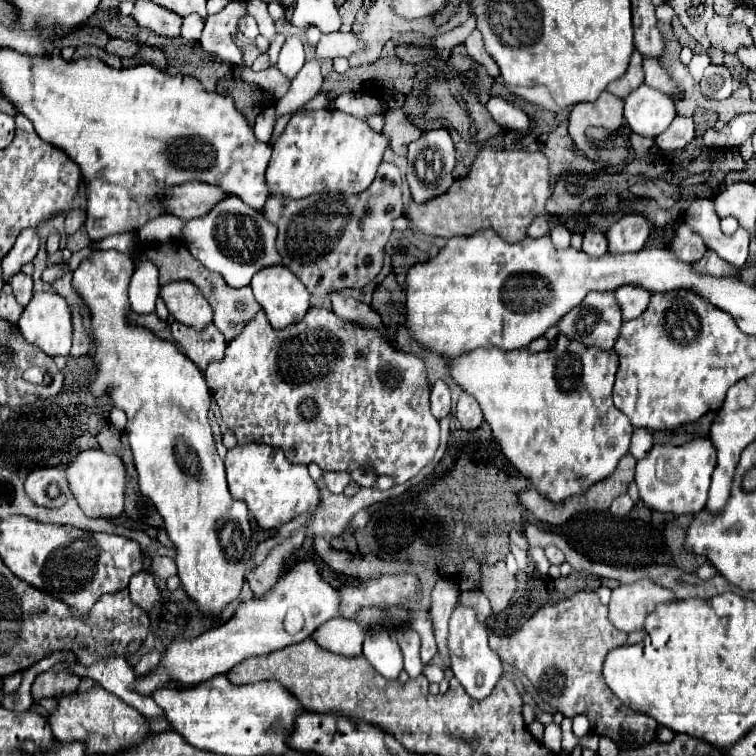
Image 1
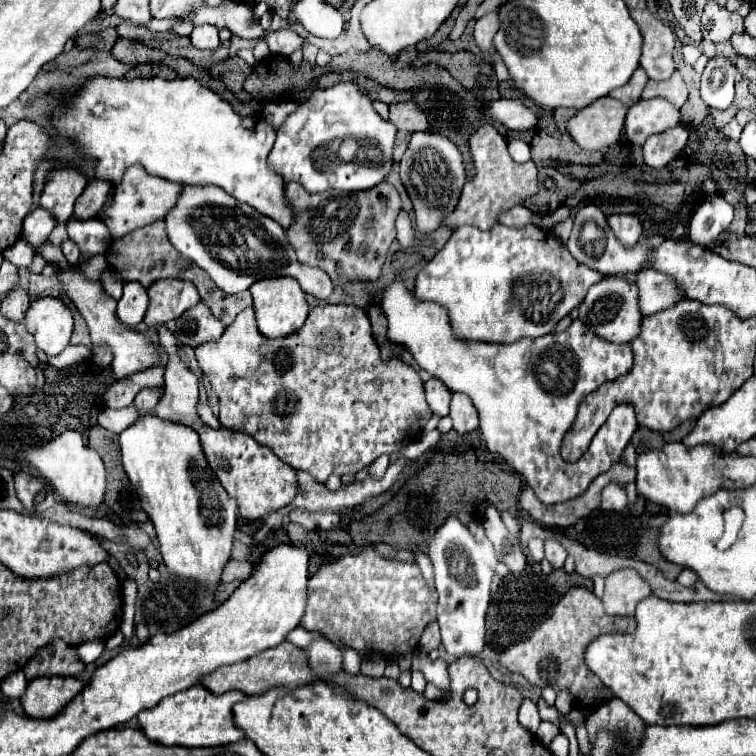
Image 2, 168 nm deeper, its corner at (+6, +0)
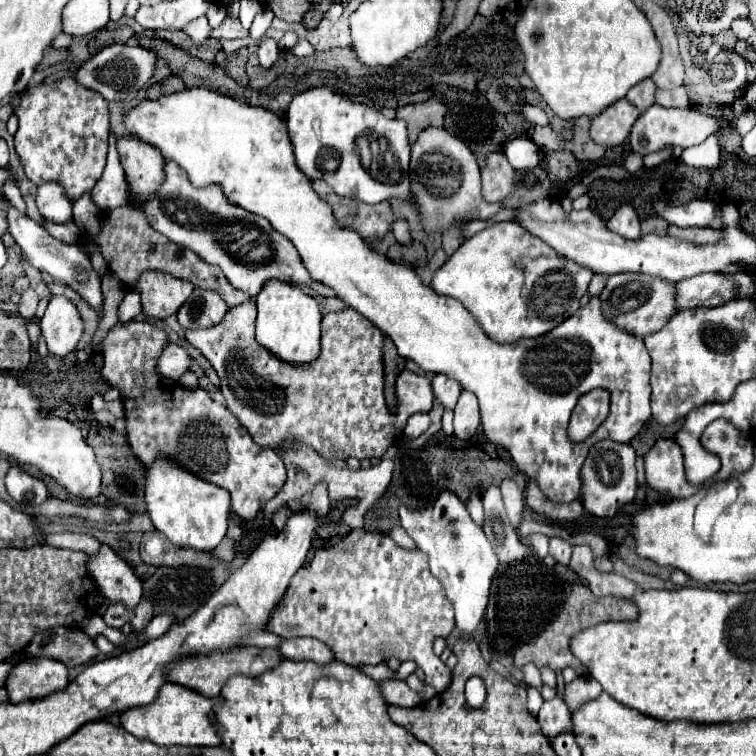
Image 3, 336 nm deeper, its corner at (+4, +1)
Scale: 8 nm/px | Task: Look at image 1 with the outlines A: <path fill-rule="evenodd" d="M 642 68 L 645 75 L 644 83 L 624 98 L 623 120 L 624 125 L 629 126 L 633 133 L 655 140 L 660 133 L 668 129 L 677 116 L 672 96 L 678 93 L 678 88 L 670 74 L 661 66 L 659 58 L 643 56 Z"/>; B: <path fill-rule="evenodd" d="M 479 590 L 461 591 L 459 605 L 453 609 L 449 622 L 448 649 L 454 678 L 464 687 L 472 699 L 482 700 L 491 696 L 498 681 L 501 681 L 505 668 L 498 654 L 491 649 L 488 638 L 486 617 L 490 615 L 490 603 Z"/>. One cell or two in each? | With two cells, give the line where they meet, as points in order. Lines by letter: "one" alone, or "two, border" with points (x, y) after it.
A: two, border (643, 83), (657, 89), (671, 97)
B: two, border (459, 604), (469, 605), (474, 610), (476, 619), (484, 624)

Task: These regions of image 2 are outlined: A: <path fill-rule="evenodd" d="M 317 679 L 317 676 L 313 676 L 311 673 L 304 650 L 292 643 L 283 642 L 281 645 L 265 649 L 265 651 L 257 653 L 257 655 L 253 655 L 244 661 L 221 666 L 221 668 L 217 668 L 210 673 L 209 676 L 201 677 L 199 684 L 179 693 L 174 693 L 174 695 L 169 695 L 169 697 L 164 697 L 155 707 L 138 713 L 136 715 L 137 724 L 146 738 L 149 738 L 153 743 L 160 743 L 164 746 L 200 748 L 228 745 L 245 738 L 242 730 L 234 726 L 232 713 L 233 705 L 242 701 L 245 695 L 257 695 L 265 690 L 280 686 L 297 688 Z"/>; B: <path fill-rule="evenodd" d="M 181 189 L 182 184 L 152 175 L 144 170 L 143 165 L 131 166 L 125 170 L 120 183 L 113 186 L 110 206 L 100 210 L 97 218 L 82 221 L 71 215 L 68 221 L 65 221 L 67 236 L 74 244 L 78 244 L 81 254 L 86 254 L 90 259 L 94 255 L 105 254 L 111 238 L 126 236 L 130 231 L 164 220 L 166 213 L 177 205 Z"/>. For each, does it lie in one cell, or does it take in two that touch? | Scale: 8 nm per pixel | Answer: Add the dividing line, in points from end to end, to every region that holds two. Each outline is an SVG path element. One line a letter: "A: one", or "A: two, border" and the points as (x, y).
A: two, border (199, 684), (215, 694), (232, 689), (241, 690), (245, 694)
B: two, border (97, 219), (105, 226), (111, 237)

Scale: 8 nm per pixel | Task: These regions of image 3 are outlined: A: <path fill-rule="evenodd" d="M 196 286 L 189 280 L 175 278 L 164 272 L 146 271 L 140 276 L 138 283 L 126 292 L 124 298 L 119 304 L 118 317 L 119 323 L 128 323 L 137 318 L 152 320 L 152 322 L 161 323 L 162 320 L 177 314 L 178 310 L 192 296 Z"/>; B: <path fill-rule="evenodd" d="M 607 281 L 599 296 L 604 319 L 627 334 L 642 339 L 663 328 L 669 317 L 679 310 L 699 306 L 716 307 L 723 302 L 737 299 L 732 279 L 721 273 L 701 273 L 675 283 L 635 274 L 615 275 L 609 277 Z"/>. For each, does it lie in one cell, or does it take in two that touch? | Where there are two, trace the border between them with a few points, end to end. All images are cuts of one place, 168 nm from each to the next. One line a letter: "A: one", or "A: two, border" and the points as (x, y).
A: two, border (131, 288), (140, 295), (142, 315)
B: two, border (673, 283), (673, 302), (676, 311)

